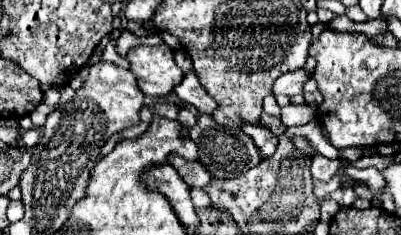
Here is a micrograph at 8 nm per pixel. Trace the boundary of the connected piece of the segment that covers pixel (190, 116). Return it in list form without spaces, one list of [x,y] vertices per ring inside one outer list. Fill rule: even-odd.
[[[182,108],[178,114],[180,126],[184,126],[184,138],[190,136],[190,128],[196,124],[196,110],[194,108]]]

